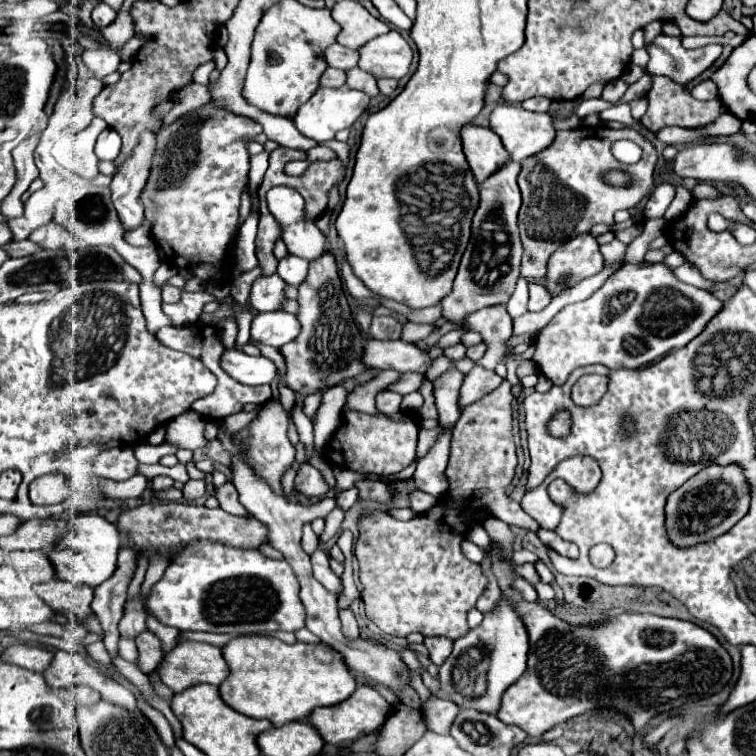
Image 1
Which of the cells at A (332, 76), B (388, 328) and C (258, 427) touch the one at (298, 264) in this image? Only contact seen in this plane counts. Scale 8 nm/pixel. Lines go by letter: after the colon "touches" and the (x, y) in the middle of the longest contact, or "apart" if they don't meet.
A: apart
B: apart
C: apart

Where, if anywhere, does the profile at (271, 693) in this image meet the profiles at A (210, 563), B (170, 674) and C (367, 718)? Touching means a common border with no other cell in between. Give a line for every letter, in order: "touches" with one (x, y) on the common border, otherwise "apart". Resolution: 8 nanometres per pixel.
A: touches (253, 633)
B: touches (226, 664)
C: touches (331, 704)

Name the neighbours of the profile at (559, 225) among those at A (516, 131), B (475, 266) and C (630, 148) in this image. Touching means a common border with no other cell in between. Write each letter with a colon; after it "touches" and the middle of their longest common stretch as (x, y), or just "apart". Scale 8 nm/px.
A: touches (542, 150)
B: touches (517, 219)
C: touches (625, 162)

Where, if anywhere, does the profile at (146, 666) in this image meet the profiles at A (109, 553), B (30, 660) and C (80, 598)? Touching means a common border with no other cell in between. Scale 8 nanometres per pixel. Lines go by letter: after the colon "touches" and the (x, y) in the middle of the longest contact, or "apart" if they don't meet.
A: apart
B: apart
C: apart

